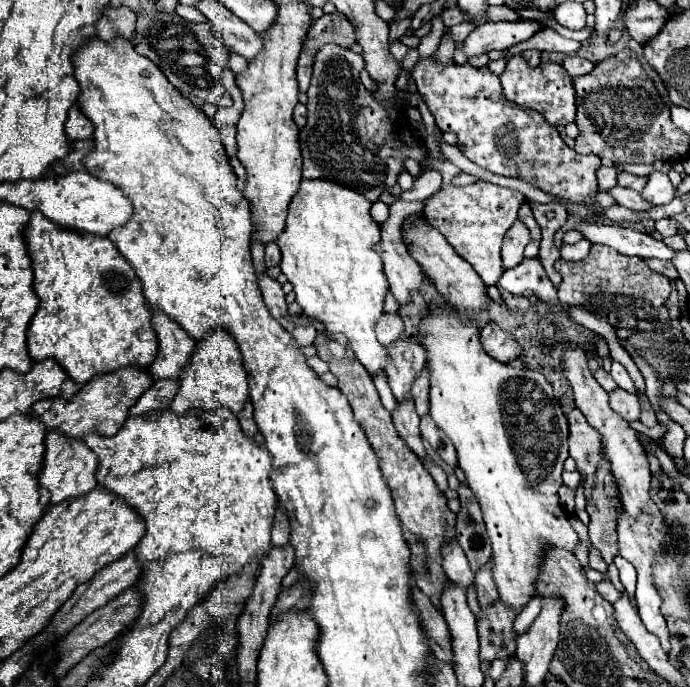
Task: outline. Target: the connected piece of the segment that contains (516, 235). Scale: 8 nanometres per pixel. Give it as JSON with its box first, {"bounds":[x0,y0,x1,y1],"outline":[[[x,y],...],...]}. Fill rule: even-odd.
{"bounds":[502,220,530,270],"outline":[[[516,220],[514,226],[506,232],[504,244],[502,244],[502,266],[504,266],[504,270],[518,266],[518,262],[524,258],[524,248],[528,242],[530,242],[528,228],[520,220]]]}

